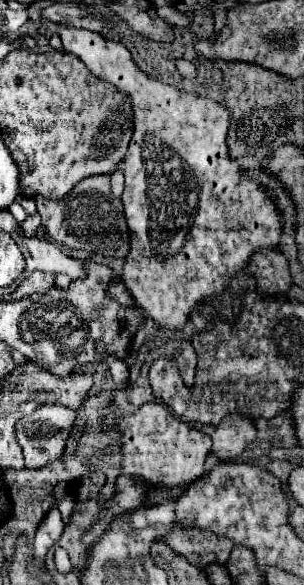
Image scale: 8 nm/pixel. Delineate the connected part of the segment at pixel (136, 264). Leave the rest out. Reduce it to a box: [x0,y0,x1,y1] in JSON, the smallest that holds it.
[57,24,283,332]

